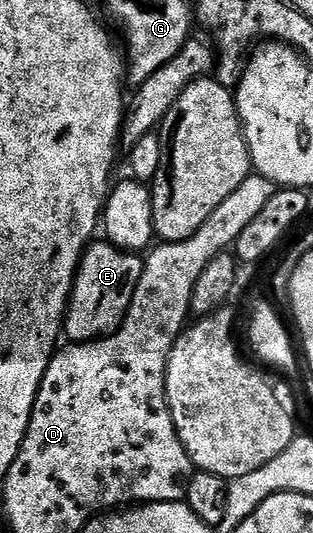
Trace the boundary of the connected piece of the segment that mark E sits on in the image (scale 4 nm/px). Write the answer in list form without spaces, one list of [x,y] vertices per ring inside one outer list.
[[[108,242],[90,243],[81,255],[77,277],[73,280],[73,293],[65,309],[63,332],[73,342],[100,340],[121,327],[125,313],[137,289],[143,260],[140,255],[123,252]]]

